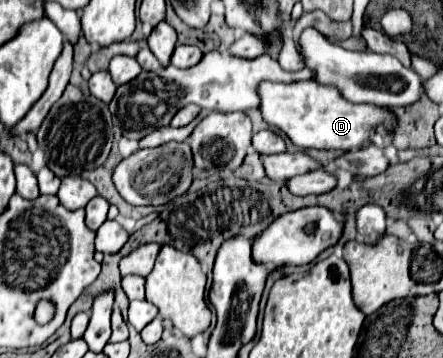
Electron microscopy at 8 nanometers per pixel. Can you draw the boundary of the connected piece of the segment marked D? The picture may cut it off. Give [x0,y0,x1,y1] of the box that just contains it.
[257,81,393,151]

